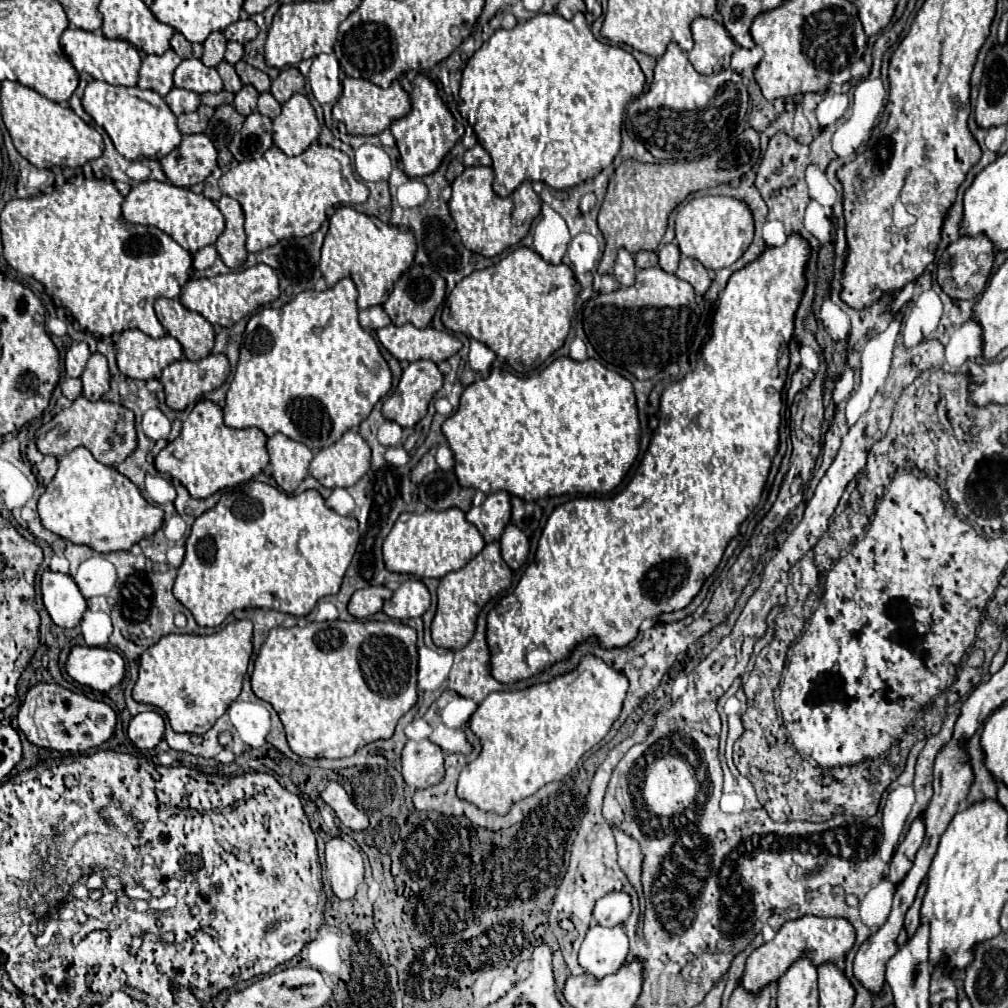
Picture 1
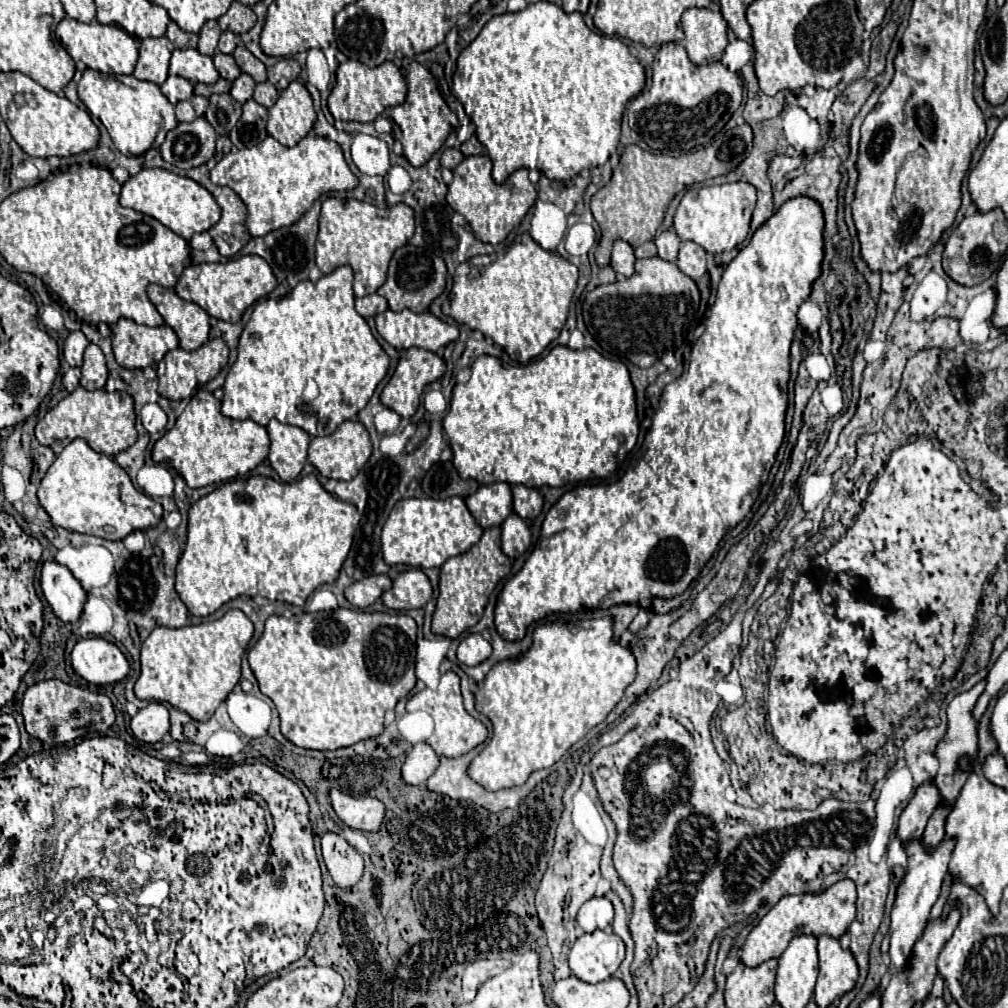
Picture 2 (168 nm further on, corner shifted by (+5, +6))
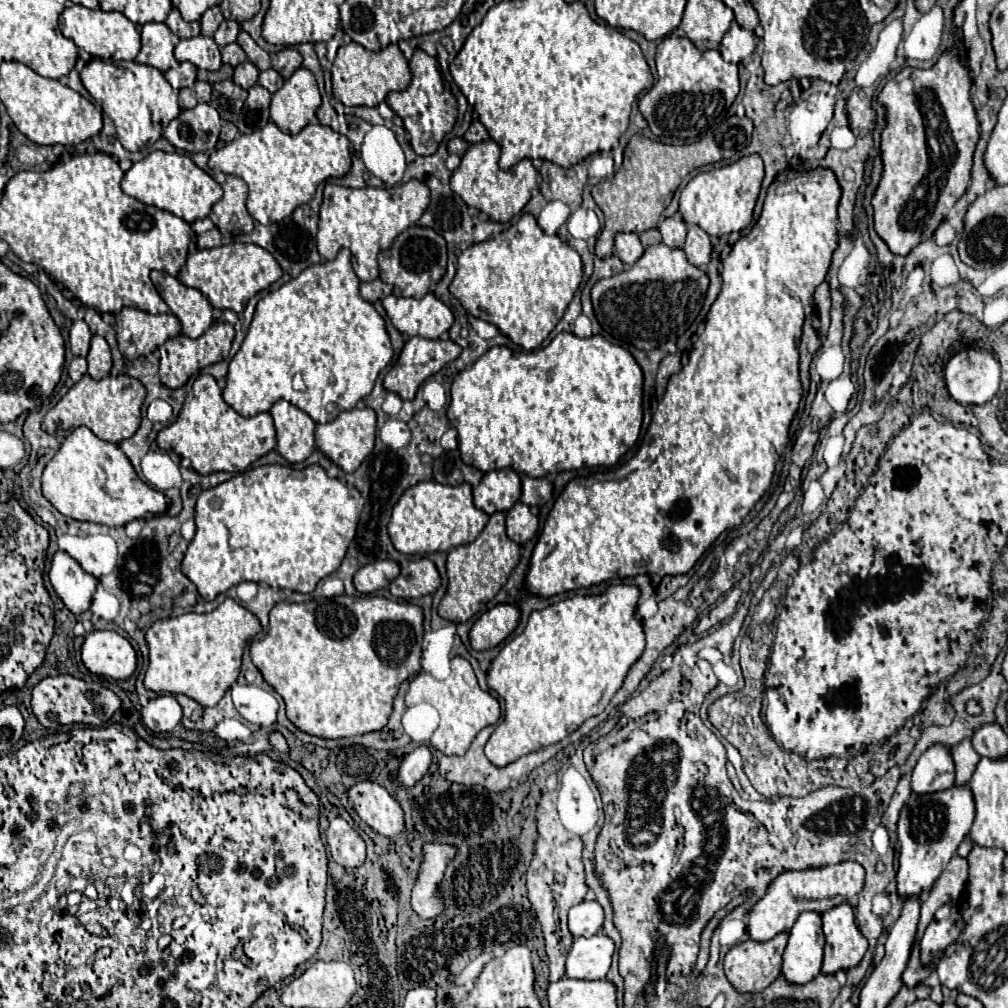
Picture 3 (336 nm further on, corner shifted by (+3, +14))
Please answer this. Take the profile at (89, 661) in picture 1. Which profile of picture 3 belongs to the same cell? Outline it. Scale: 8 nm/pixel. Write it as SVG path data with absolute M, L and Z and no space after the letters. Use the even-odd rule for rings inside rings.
M94 630L82 644L82 662L92 674L126 680L136 670L136 652L118 632Z

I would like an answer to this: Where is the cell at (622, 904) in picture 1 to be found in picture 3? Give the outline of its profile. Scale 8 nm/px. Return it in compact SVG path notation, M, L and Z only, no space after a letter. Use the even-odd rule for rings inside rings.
M596 900L576 904L568 912L568 930L574 938L598 934L602 930L602 922L604 922L604 910Z

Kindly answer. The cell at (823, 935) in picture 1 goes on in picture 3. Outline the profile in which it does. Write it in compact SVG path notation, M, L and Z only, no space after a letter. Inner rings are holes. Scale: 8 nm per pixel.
M840 862L824 868L804 868L804 870L788 870L776 876L768 886L766 894L752 906L748 914L748 934L752 940L766 942L780 932L788 932L800 912L816 910L824 912L842 902L850 902L864 886L864 868L858 862Z

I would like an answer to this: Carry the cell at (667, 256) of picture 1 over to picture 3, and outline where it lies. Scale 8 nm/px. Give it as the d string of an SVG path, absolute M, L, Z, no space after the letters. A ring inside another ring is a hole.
M674 214L670 218L666 218L660 226L658 226L660 234L662 234L662 242L670 248L682 248L684 246L684 240L686 240L686 232L688 232L688 226L686 222L682 220L680 214Z

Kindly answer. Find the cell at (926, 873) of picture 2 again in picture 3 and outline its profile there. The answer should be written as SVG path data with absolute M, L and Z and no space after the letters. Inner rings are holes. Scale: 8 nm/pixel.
M968 784L952 786L944 792L918 794L910 796L904 804L898 818L898 844L900 844L900 868L896 874L898 894L908 896L924 896L924 890L930 890L938 880L944 864L956 854L956 848L972 828L976 808L972 800L972 790Z

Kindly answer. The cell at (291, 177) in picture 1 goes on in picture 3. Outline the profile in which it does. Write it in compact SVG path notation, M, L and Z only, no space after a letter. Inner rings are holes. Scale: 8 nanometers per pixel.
M274 122L260 132L242 134L216 150L208 166L214 172L234 174L248 184L248 212L260 224L274 224L290 216L300 204L314 198L320 182L342 178L350 170L350 142L330 126L308 124L296 136L284 134Z

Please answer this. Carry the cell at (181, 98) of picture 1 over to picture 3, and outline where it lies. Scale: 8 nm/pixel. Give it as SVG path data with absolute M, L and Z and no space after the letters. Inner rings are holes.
M180 62L176 68L170 68L164 76L172 84L172 88L178 92L180 88L192 86L196 82L196 66L190 62Z

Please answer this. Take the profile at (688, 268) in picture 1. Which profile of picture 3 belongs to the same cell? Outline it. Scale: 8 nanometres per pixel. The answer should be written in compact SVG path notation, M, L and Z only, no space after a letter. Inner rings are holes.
M690 226L682 250L686 252L690 264L704 268L710 262L710 252L712 252L710 236L700 226Z

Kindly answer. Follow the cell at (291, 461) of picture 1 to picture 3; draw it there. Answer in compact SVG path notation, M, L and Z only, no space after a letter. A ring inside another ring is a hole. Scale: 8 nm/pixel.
M278 400L270 410L276 426L276 450L290 462L302 462L314 452L316 422L288 400Z

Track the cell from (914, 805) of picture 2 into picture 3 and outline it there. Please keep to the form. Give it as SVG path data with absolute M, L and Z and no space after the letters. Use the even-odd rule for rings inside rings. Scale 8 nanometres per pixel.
M944 744L930 746L918 760L912 774L912 790L916 794L948 790L954 784L952 750Z

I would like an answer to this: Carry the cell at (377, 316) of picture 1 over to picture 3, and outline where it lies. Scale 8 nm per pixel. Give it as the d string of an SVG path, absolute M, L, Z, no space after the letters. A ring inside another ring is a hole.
M376 278L376 280L372 280L372 282L364 282L364 284L360 286L360 294L362 294L362 298L368 300L368 302L382 300L382 298L386 298L390 292L392 292L392 286L390 286L390 284L384 284L380 278Z

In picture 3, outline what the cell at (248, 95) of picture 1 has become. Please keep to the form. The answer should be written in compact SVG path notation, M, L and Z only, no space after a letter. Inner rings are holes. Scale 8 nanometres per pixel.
M244 62L244 64L240 64L240 66L236 66L234 68L234 76L232 76L232 80L240 86L240 88L252 88L256 82L258 82L258 76L260 76L260 70L252 64L252 62Z

